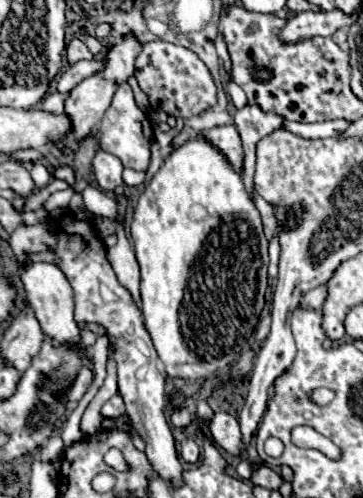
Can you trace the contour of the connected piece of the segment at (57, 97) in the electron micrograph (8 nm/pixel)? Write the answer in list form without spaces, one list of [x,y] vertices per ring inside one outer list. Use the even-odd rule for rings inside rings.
[[[61,93],[47,95],[47,97],[41,101],[41,109],[47,111],[47,113],[63,113],[65,97],[67,97],[67,95],[61,95]]]

